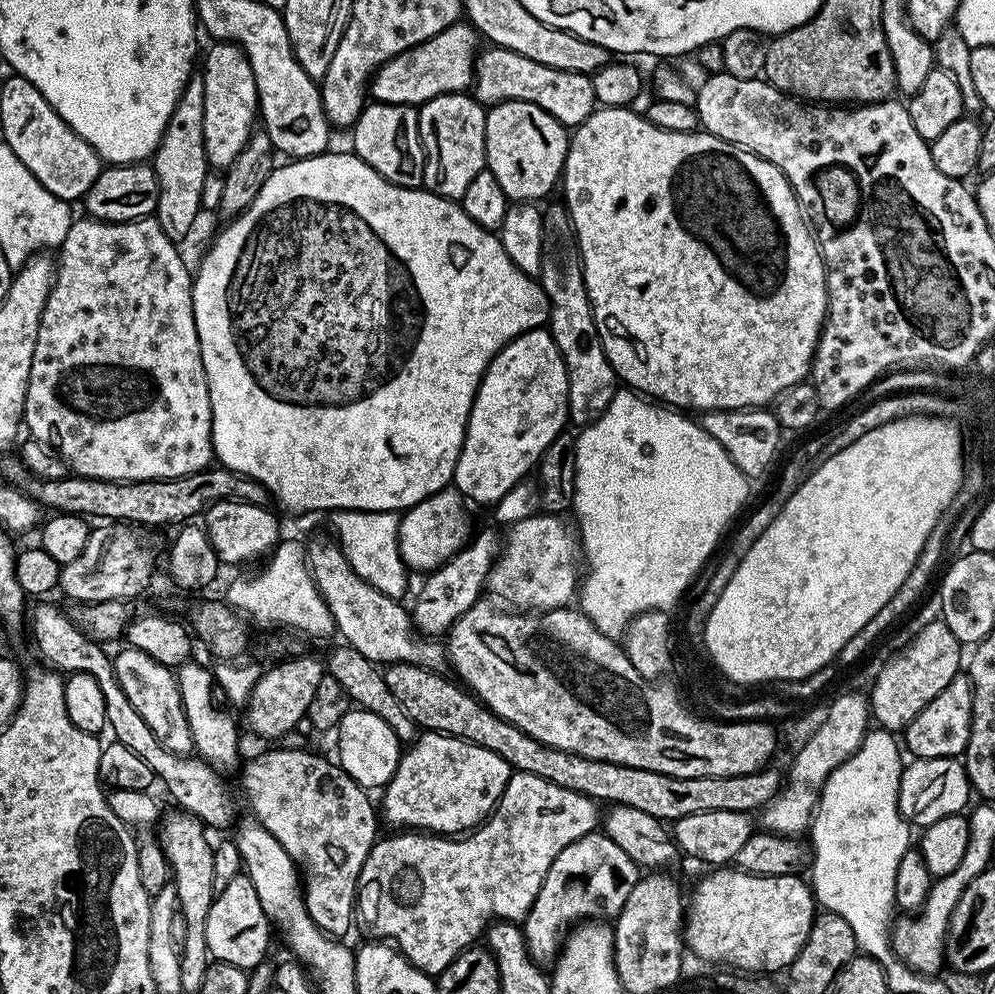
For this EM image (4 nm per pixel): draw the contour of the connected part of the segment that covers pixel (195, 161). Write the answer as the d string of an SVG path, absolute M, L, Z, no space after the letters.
M193 74L174 106L174 114L170 114L170 122L166 122L160 145L150 160L160 187L154 218L162 226L166 238L177 242L183 242L191 234L196 219L202 215L202 186L205 185L210 173L210 165L206 158L206 142L202 134L202 121L205 115L204 77Z

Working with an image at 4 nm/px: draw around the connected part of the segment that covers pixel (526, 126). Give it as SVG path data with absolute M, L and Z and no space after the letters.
M503 100L500 104L491 105L486 112L486 130L484 131L484 159L486 161L487 171L494 174L494 178L498 178L502 190L508 195L509 201L512 202L540 202L540 199L551 190L552 187L557 187L558 181L561 179L564 170L564 159L568 153L568 142L570 132L565 125L560 124L550 114L546 114L546 110L542 110L538 106L534 106L530 102L522 102L521 100Z

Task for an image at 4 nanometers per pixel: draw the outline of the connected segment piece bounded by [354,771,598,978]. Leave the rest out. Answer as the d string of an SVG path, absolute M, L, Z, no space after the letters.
M513 771L512 777L508 779L508 785L506 790L502 794L502 798L499 802L496 803L496 808L492 811L491 816L480 825L479 828L473 828L471 832L467 833L463 838L453 838L450 836L441 836L439 834L425 834L419 830L404 830L399 834L392 834L396 836L388 836L383 840L383 838L377 839L376 845L370 850L370 854L366 858L366 862L362 866L362 874L358 878L358 886L356 887L356 914L354 917L355 923L358 925L358 928L361 928L365 932L365 937L371 938L376 942L387 942L393 945L396 951L401 952L407 960L413 964L414 967L419 972L425 972L427 976L433 978L439 977L441 972L446 970L446 966L450 966L450 962L454 962L454 958L460 952L466 951L468 948L473 947L476 940L485 935L486 929L493 922L520 922L523 921L524 917L528 915L530 909L534 906L534 898L538 898L538 890L542 890L542 882L546 878L546 874L550 870L550 866L554 862L554 858L558 858L558 854L562 854L562 850L566 850L566 846L570 846L570 842L578 842L578 838L583 836L590 835L591 832L597 831L598 828L598 812L596 816L596 808L598 808L597 801L592 800L589 796L583 796L582 794L574 794L574 790L562 790L562 786L554 786L554 782L546 782L546 778L538 778L534 774L526 774L525 772Z

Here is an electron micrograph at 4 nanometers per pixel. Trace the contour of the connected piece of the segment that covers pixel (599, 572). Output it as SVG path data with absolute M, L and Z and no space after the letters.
M618 390L606 406L606 410L593 424L585 424L579 429L580 434L575 437L576 443L576 488L573 491L572 508L576 512L576 520L580 523L578 528L578 544L582 549L582 556L588 559L588 577L583 577L578 588L579 611L594 622L594 626L602 634L613 638L623 637L624 629L629 620L640 616L643 612L659 612L661 610L672 610L672 607L680 600L680 595L688 588L688 583L696 576L696 571L708 560L712 551L717 551L716 543L724 532L724 527L736 516L736 511L744 504L748 496L749 477L744 476L730 462L726 450L706 434L706 430L700 428L695 419L687 420L685 413L673 410L668 406L661 406L643 395L632 390Z

